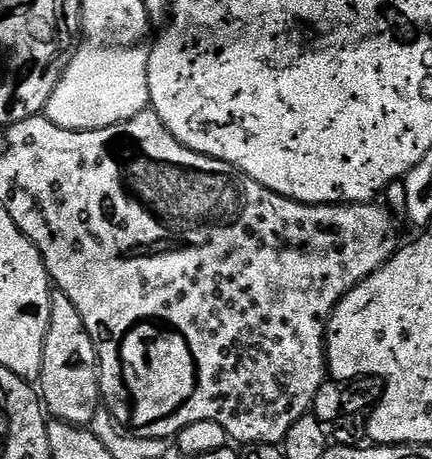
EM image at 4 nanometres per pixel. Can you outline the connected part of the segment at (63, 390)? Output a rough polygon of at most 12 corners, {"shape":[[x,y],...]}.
{"shape":[[50,292],[40,398],[59,423],[93,424],[98,354],[76,305]]}

